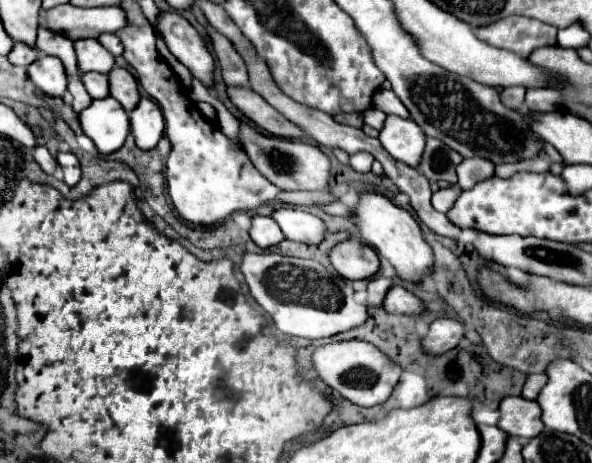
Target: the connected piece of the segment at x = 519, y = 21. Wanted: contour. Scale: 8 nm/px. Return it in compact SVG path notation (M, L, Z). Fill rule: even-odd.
M509 16L477 30L477 38L527 58L537 46L557 44L557 28L525 16Z

